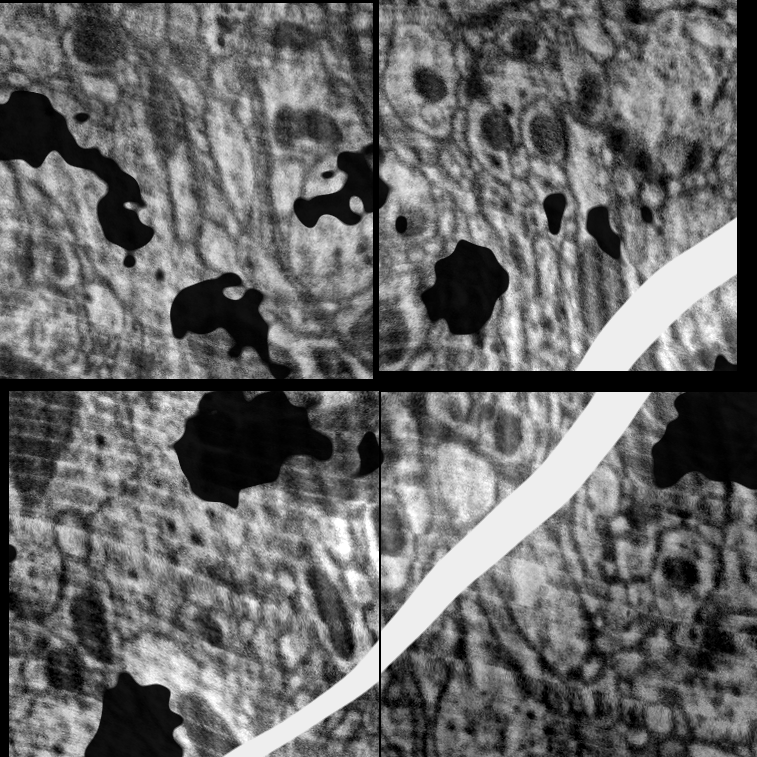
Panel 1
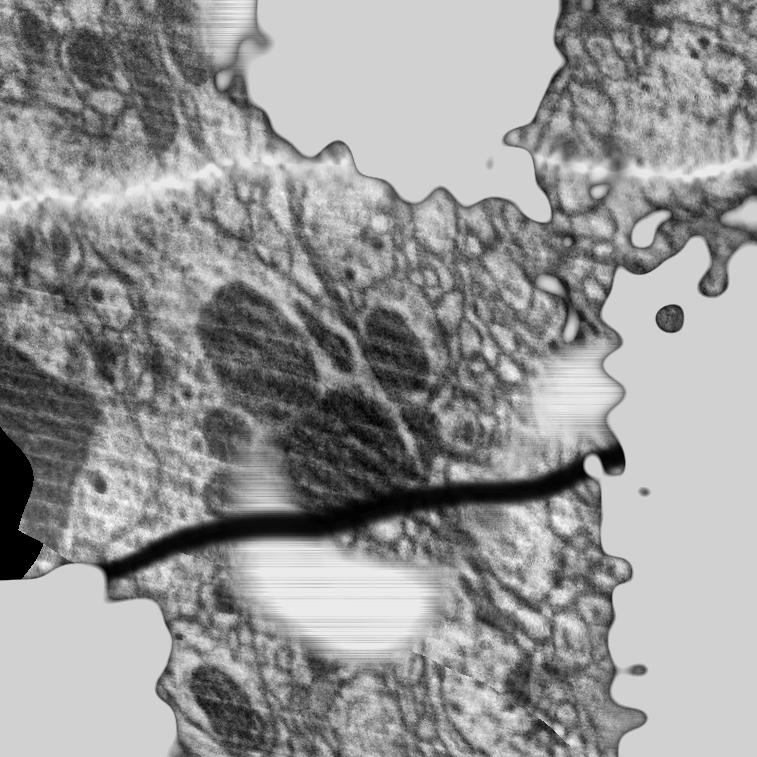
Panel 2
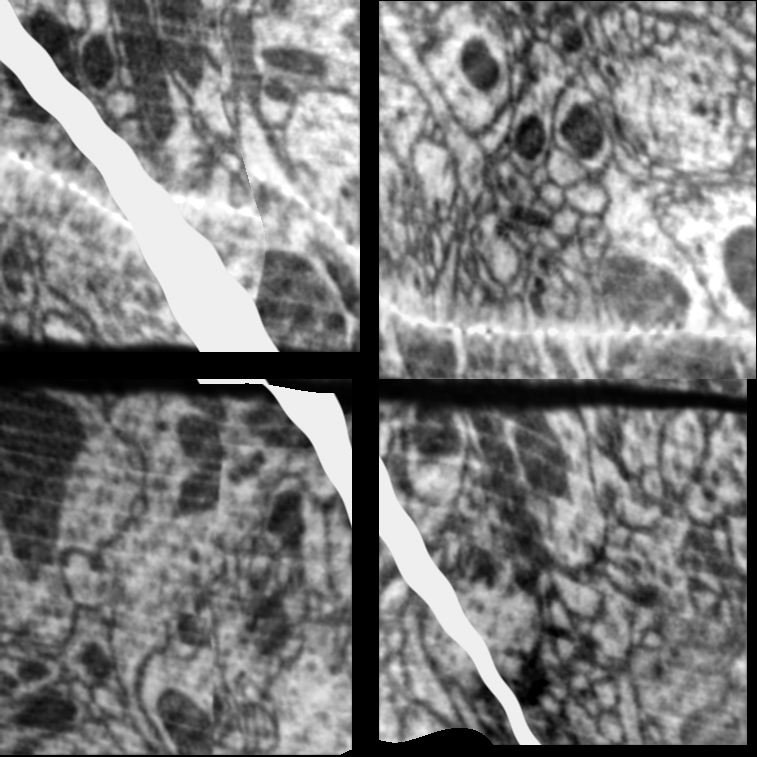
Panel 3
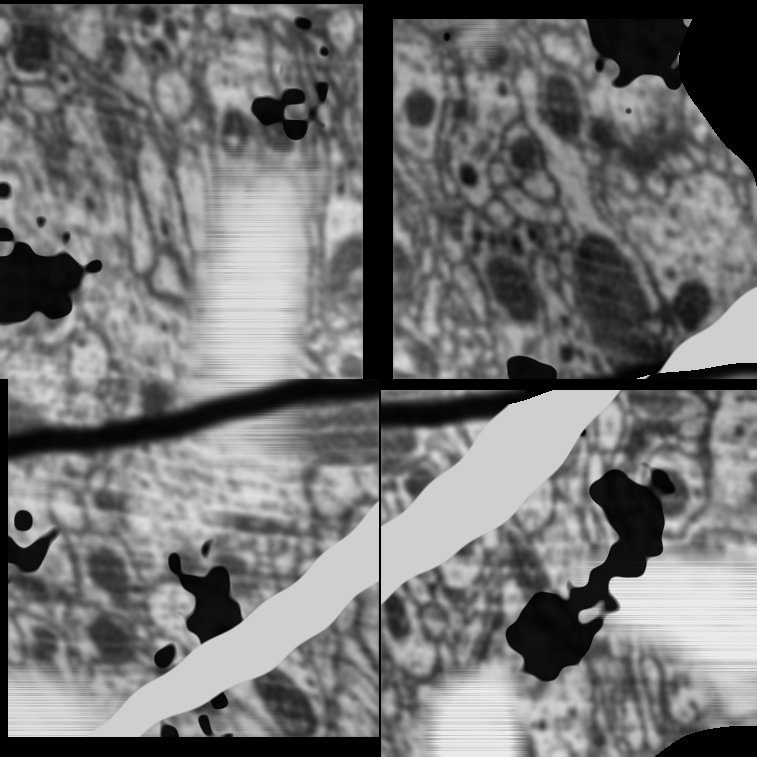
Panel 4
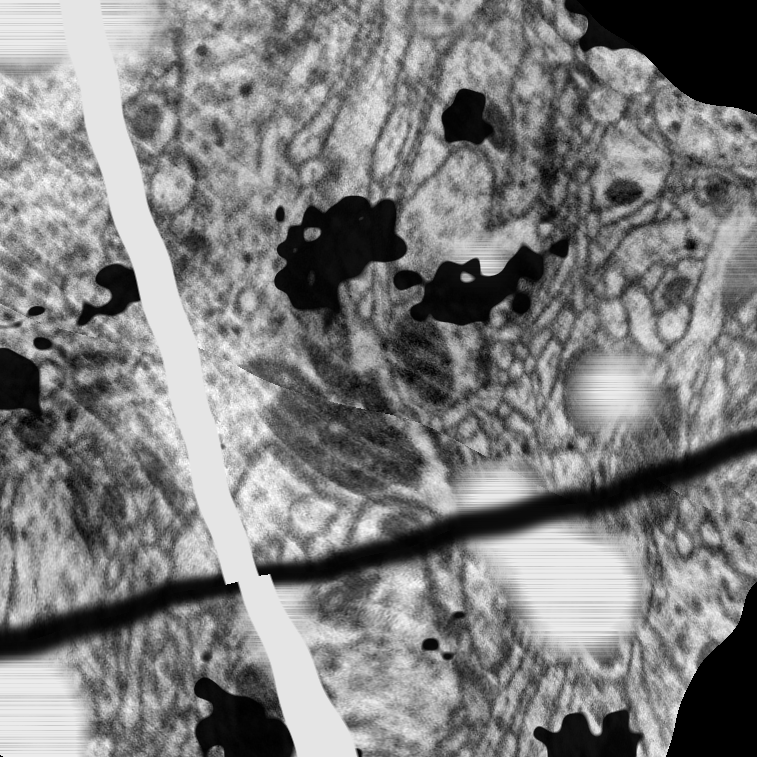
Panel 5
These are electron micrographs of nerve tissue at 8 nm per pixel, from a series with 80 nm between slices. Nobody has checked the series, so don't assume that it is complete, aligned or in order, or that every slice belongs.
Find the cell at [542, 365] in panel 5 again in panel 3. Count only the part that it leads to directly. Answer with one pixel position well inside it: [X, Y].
[502, 260]

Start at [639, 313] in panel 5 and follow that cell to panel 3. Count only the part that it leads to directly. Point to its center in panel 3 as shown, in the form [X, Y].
[589, 196]

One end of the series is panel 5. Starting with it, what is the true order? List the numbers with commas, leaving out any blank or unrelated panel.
5, 4, 1, 2, 3

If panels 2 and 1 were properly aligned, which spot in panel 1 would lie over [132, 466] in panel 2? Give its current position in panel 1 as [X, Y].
[122, 446]

